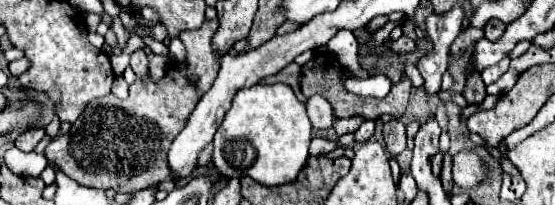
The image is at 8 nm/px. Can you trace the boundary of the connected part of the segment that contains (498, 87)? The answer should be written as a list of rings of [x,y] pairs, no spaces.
[[[509,67],[509,69],[501,75],[501,79],[497,79],[497,81],[491,83],[491,85],[487,85],[487,93],[489,93],[489,95],[503,95],[505,91],[509,91],[509,89],[515,85],[517,77],[519,77],[519,73],[517,73],[513,67]]]

